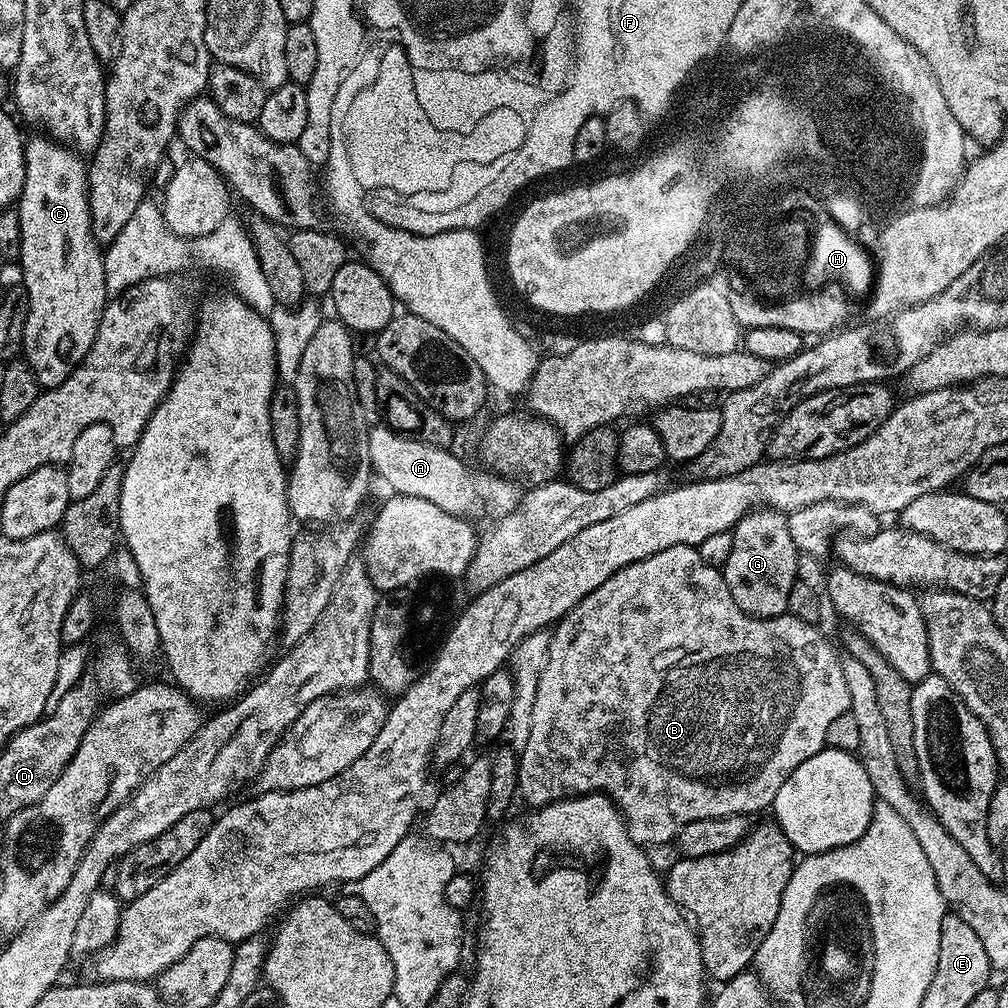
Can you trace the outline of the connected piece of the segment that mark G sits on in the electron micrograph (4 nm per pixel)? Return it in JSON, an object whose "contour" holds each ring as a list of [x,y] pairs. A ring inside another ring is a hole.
{"contour":[[[761,506],[743,516],[731,531],[734,546],[722,569],[724,581],[742,611],[763,620],[785,615],[788,611],[790,586],[798,578],[796,556],[798,549],[790,538],[788,517],[774,508]]]}

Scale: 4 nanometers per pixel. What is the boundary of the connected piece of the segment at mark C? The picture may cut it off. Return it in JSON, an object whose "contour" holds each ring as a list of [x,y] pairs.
{"contour":[[[36,134],[24,145],[24,185],[18,201],[22,222],[22,250],[18,267],[24,275],[22,286],[28,295],[28,317],[24,327],[23,359],[32,368],[41,389],[57,388],[86,358],[96,337],[98,322],[110,297],[103,270],[104,252],[92,237],[90,206],[88,205],[88,169],[85,161],[73,149]]]}

